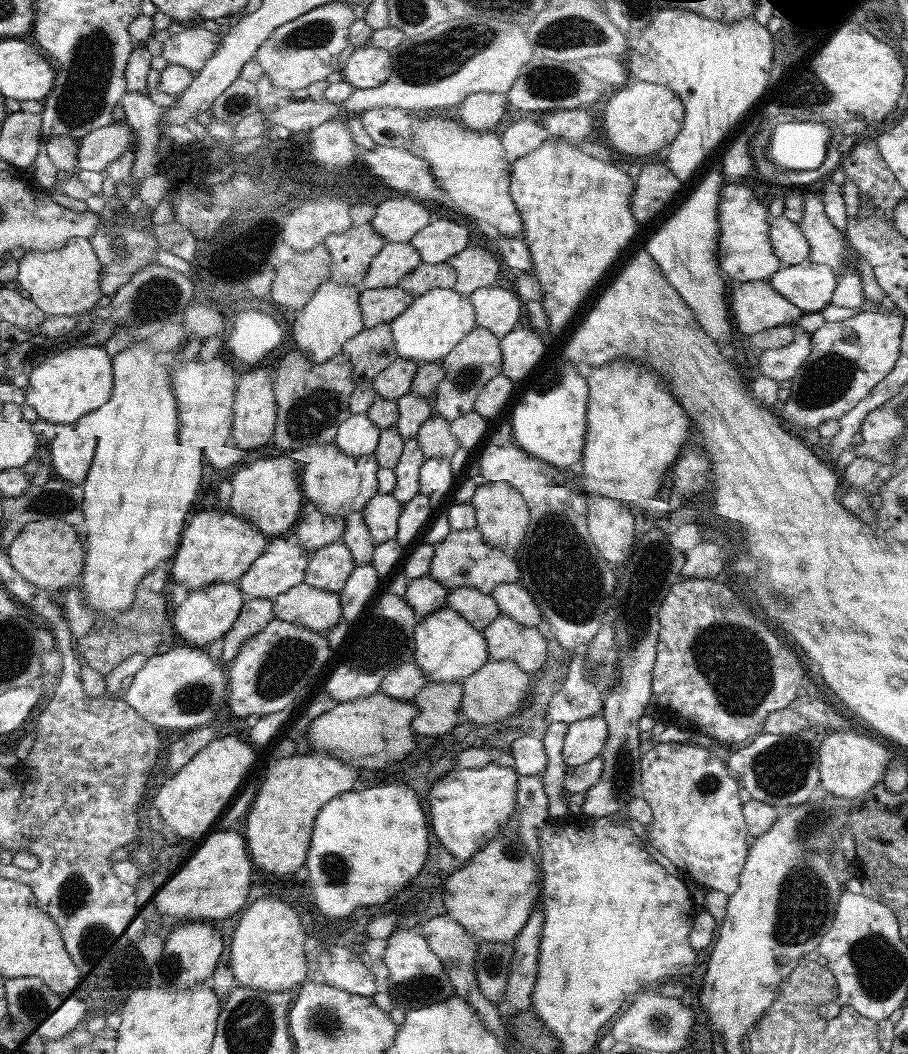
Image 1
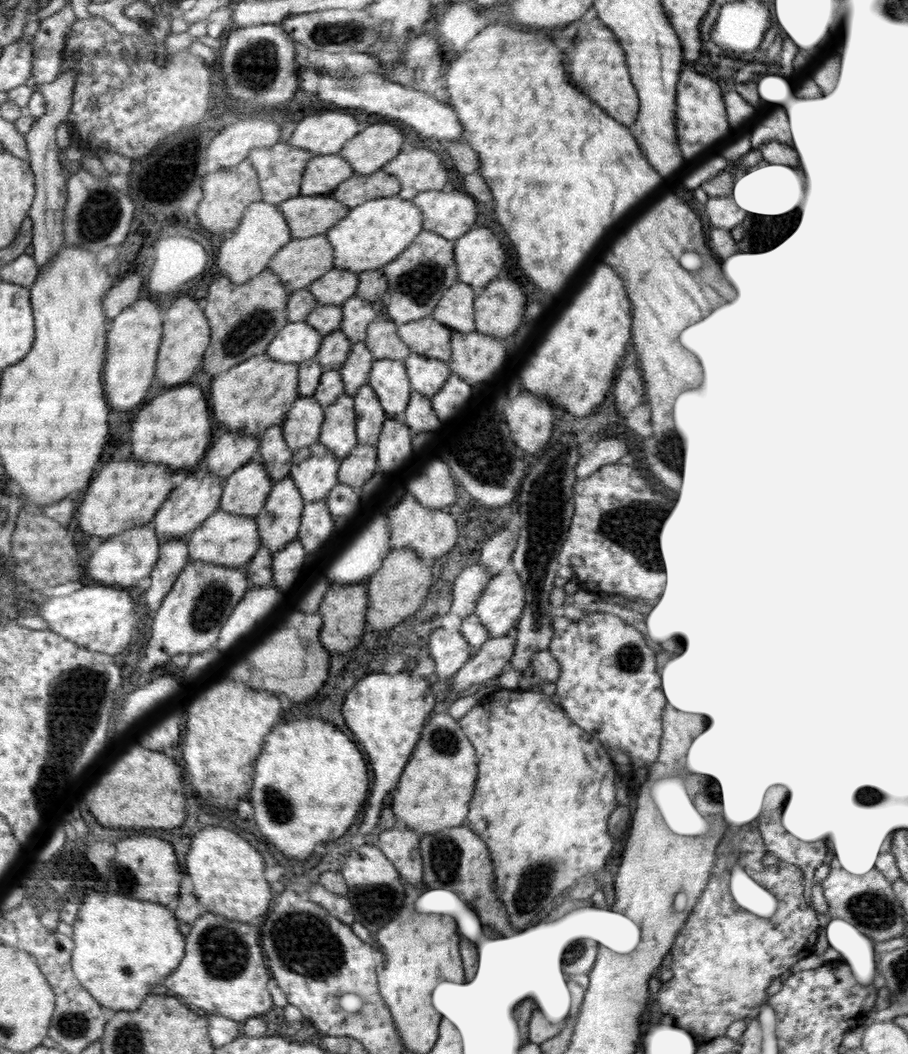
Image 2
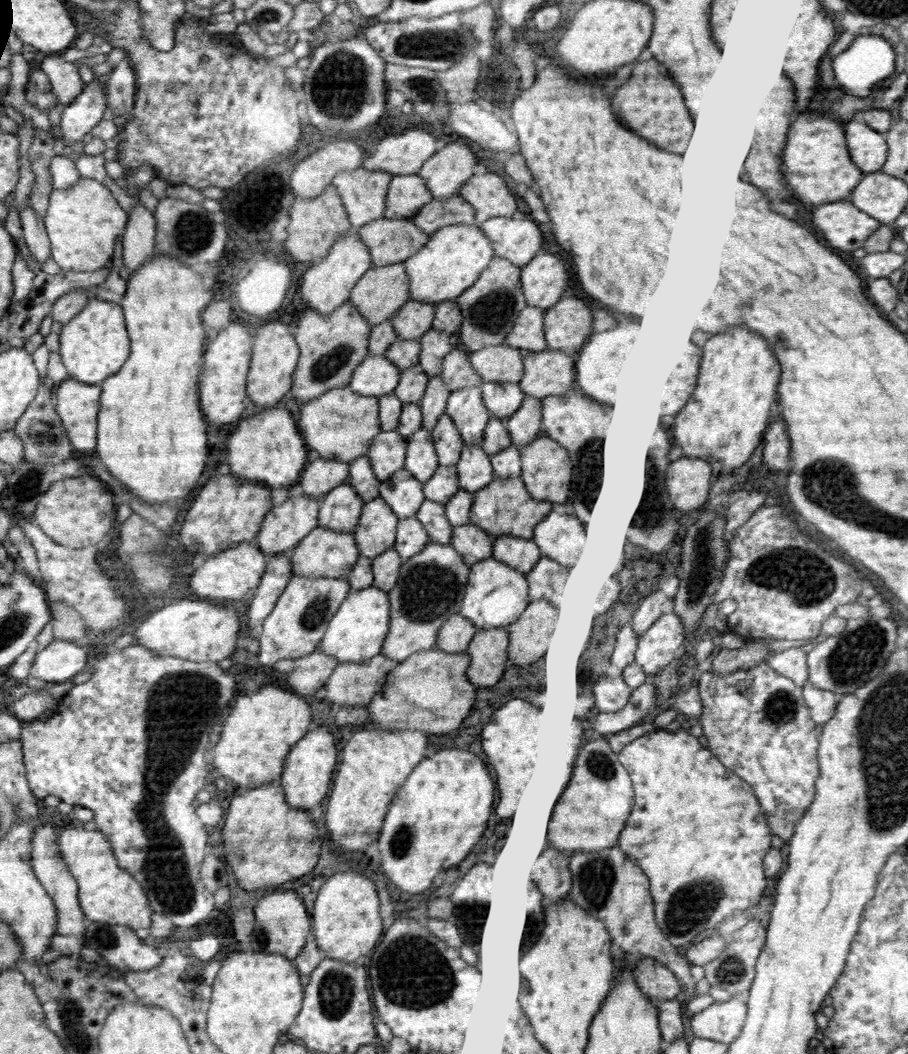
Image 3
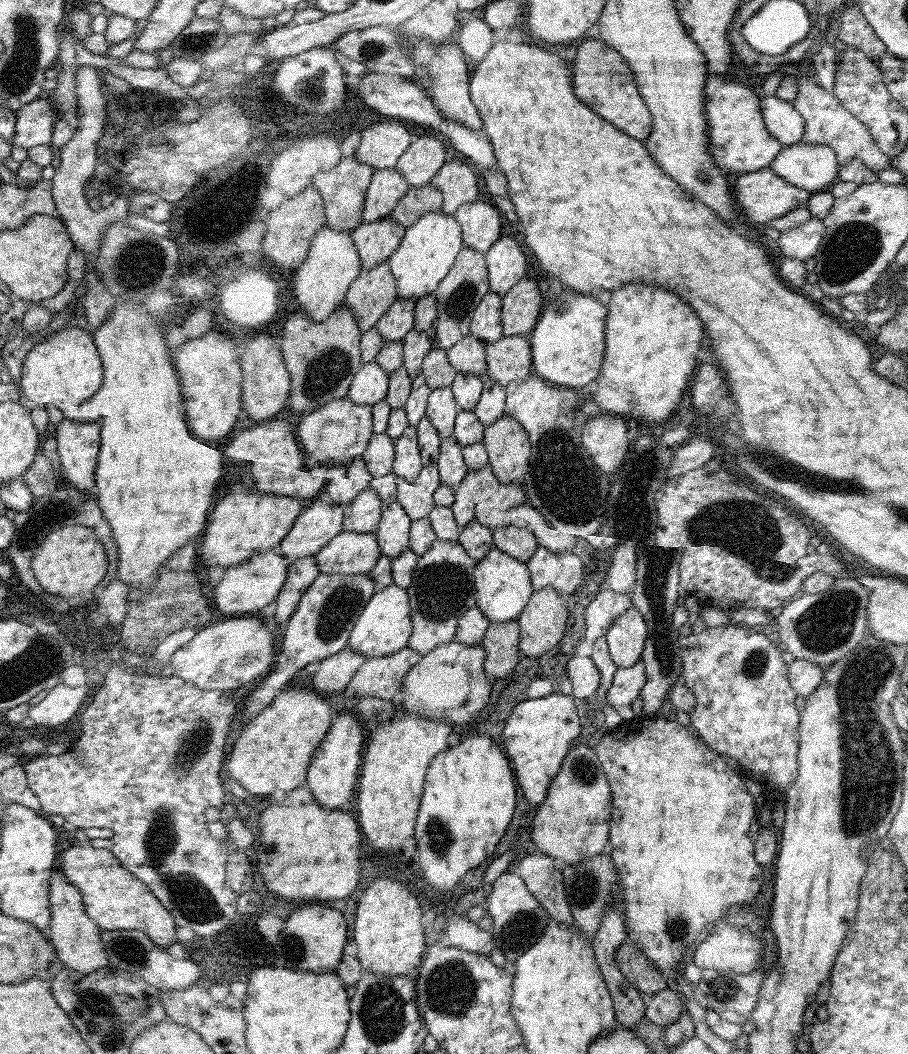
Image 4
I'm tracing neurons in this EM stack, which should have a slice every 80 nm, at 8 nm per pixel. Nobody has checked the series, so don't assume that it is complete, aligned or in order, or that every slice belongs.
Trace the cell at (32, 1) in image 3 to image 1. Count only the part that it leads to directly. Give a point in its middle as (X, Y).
(18, 72)

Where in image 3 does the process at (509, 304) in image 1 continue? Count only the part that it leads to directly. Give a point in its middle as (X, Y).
(518, 240)

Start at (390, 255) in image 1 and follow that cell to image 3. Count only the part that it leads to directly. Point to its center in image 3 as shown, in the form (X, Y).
(408, 195)

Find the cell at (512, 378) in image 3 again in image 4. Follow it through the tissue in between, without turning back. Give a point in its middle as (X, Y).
(470, 354)

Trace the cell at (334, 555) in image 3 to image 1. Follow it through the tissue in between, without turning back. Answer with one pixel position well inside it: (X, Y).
(317, 610)

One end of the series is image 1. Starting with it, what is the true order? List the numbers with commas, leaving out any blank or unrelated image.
1, 4, 2, 3

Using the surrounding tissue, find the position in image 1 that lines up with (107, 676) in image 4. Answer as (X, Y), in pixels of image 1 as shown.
(64, 684)

